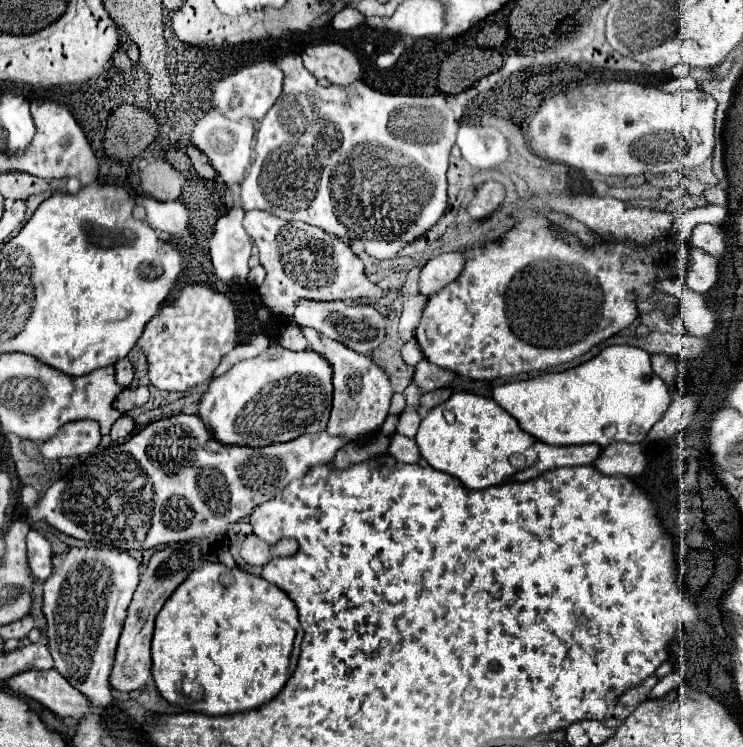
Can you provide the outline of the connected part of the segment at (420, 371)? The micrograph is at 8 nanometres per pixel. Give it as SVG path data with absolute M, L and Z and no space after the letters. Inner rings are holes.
M421 360L417 366L415 366L415 382L425 390L425 392L431 392L431 390L437 390L445 384L449 384L455 374L449 372L449 370L443 370L427 360Z

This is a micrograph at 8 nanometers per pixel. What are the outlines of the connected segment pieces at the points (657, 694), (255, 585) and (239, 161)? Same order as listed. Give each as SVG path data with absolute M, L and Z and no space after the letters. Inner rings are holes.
M671 672L669 676L661 678L661 680L659 680L659 682L653 686L653 690L649 692L649 698L661 698L661 696L665 696L665 694L668 694L672 690L679 688L681 684L683 684L681 674L679 674L679 672Z
M209 562L185 578L155 620L151 644L153 680L169 704L177 704L189 712L227 716L257 710L271 702L293 676L301 652L301 640L303 628L297 618L297 606L283 590L241 568L227 568Z
M211 110L209 114L205 114L205 116L195 124L191 142L209 158L211 166L219 172L219 176L221 176L227 184L231 184L231 182L239 182L241 176L245 174L247 166L249 166L253 138L255 138L255 130L253 130L253 122L251 122L251 120L231 122L231 120L223 118L219 112Z

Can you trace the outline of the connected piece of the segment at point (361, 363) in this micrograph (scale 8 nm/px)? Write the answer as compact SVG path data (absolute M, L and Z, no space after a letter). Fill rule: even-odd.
M301 328L301 332L307 338L309 348L319 352L321 356L325 356L333 366L335 392L333 392L333 410L331 410L327 432L333 436L345 438L349 442L377 432L389 414L389 402L393 396L387 374L369 356L357 354L357 352L349 350L347 346L319 334L313 328Z

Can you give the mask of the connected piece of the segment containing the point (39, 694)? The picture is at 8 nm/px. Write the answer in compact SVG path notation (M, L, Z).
M55 668L23 672L7 680L5 686L37 700L59 718L71 716L75 720L81 720L89 712L93 712L93 704L89 704L89 698L81 696L81 692L77 692L77 688L73 688Z

